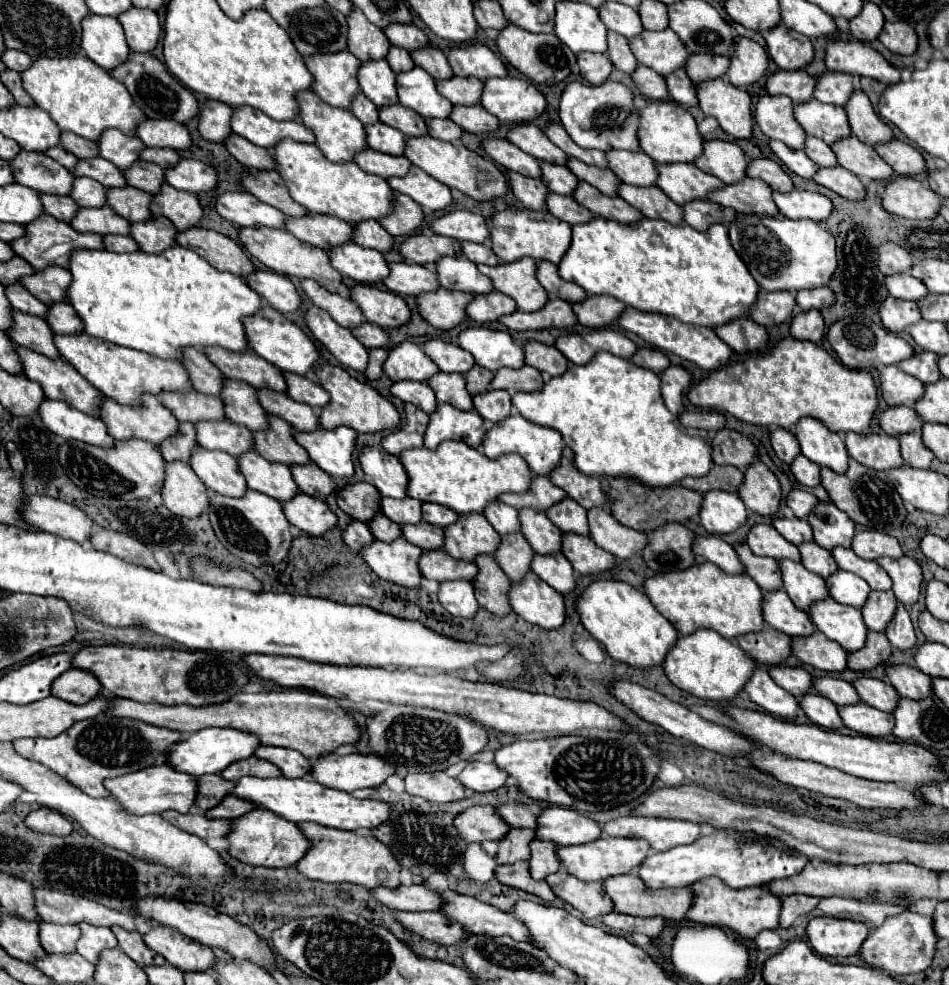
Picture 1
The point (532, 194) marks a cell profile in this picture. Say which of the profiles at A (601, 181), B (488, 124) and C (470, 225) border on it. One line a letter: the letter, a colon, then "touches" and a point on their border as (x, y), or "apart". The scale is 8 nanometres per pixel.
A: apart
B: apart
C: apart

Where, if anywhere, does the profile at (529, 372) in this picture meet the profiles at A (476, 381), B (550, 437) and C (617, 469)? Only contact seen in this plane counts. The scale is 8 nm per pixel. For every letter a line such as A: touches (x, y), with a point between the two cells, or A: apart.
A: touches (491, 381)
B: apart
C: touches (533, 391)

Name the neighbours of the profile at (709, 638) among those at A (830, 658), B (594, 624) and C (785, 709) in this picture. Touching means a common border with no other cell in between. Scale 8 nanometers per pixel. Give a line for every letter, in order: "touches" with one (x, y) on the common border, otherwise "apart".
A: apart
B: touches (669, 650)
C: touches (749, 678)

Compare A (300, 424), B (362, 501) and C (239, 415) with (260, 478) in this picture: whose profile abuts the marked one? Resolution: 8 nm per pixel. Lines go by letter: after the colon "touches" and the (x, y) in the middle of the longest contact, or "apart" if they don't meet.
A: apart
B: apart
C: apart

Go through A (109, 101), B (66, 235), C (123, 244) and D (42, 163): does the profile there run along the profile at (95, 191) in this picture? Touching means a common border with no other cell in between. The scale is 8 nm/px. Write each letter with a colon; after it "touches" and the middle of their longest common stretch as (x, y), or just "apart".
A: apart
B: apart
C: apart
D: touches (72, 185)

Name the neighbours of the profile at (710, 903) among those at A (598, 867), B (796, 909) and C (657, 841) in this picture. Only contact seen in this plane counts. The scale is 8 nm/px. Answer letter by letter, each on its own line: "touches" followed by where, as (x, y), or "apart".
A: apart
B: touches (779, 912)
C: apart

